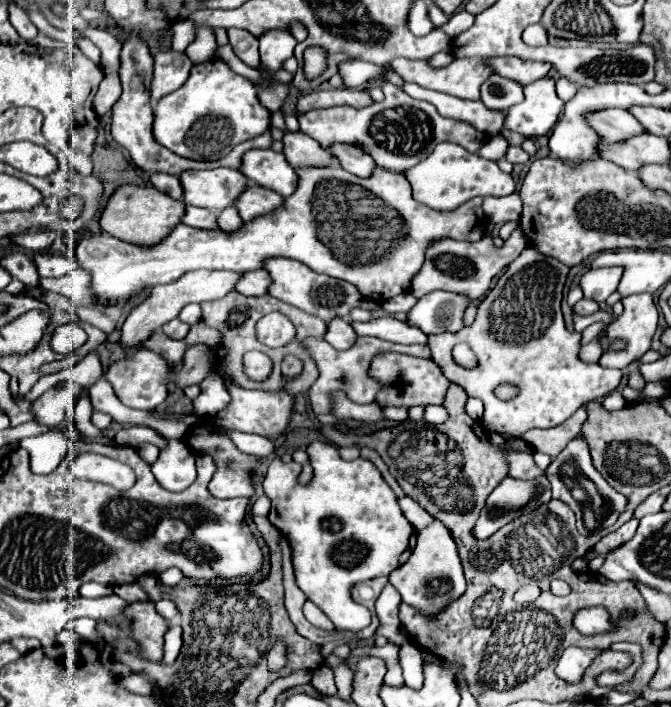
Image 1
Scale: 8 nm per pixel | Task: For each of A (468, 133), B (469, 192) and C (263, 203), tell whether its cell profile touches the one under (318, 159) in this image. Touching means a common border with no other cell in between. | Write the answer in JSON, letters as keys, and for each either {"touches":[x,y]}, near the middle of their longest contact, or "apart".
{"A":{"touches":[313,139]},"B":"apart","C":"apart"}

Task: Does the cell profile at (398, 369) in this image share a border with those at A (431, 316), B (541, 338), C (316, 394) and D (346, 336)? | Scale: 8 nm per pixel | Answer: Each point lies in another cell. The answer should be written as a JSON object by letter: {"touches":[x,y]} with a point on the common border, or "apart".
{"A":"apart","B":{"touches":[441,370]},"C":{"touches":[391,351]},"D":"apart"}

